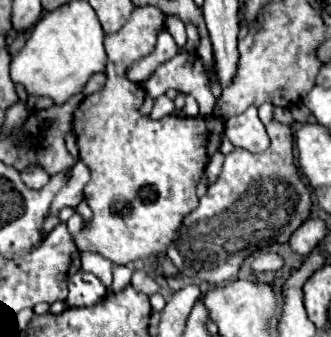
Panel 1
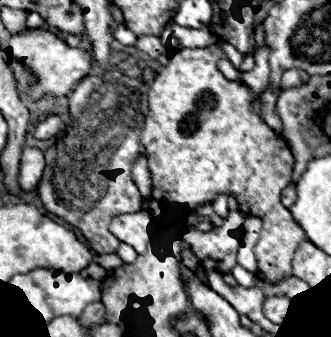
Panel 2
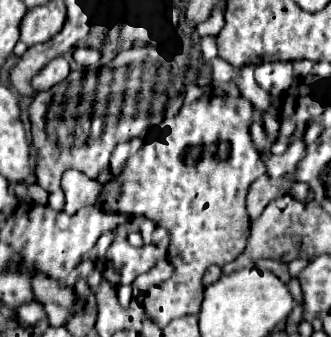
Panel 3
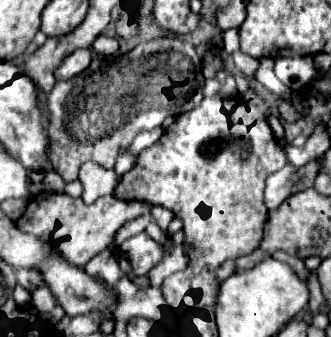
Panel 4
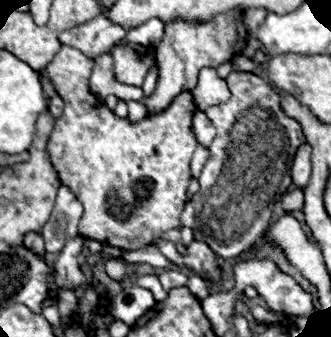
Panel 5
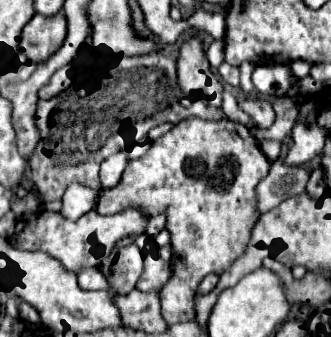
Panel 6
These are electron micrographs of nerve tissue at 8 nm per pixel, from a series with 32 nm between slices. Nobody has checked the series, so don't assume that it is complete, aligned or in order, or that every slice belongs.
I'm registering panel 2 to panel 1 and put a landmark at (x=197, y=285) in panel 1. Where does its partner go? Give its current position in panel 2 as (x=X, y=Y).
(x=98, y=71)

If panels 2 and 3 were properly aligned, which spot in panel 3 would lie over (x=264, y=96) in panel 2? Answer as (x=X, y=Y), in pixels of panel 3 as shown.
(x=266, y=185)

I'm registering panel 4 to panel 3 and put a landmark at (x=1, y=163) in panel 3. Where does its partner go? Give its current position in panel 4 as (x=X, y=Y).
(x=20, y=151)

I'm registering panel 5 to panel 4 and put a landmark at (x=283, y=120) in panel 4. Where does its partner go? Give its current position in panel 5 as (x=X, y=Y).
(x=109, y=261)

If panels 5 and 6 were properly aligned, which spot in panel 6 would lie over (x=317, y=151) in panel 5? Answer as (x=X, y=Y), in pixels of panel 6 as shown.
(x=35, y=84)

